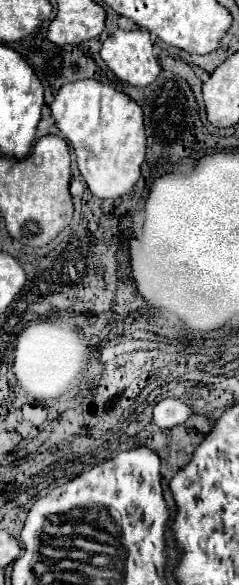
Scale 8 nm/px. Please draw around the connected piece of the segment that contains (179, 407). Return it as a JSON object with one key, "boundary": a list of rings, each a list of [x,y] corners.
{"boundary":[[[160,399],[154,405],[152,423],[158,425],[160,429],[172,429],[172,427],[184,423],[190,415],[192,415],[192,409],[186,403],[178,401],[178,399]]]}

